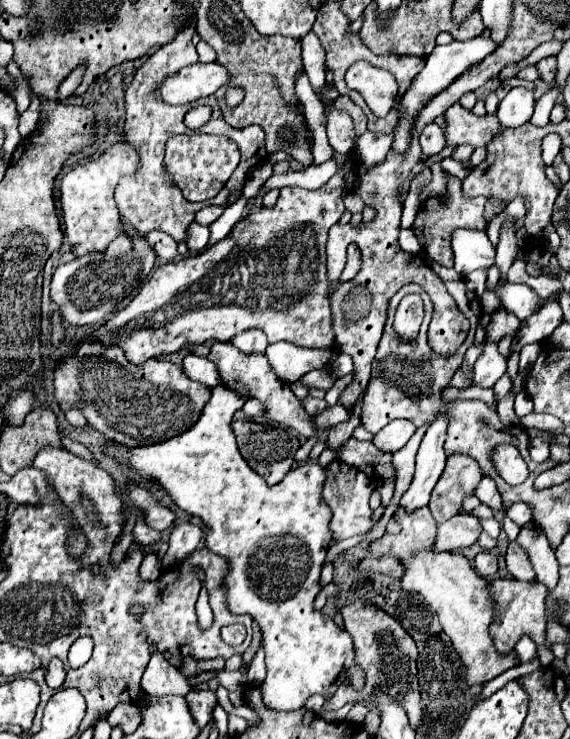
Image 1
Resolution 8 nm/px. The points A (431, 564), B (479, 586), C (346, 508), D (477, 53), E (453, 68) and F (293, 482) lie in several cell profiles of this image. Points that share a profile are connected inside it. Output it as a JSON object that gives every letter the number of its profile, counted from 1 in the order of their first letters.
{"A":1,"B":1,"C":2,"D":3,"E":3,"F":4}

